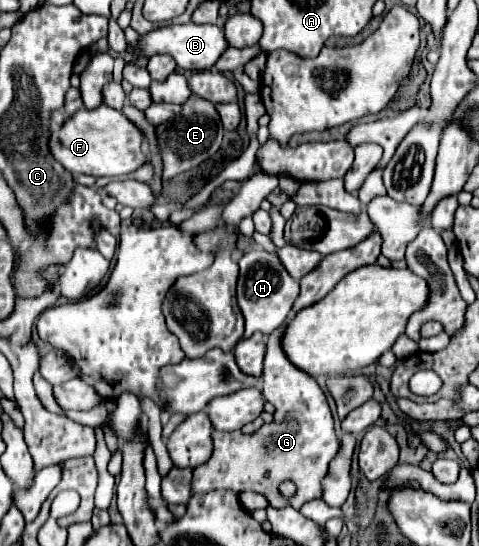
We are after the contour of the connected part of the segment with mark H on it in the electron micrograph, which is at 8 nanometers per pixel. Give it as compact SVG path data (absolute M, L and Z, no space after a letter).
M253 249L245 253L239 261L239 281L237 281L237 301L245 317L245 337L261 331L269 335L279 327L289 315L295 299L299 295L299 283L287 273L277 253L267 253L263 249Z

